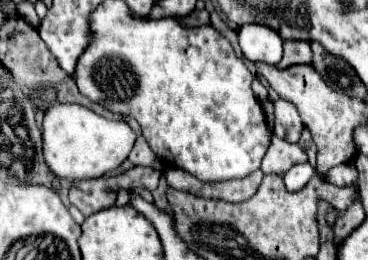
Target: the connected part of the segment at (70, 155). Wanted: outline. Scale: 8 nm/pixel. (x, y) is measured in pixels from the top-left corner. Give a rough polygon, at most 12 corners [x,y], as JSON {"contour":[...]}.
{"contour":[[78,104],[44,114],[52,174],[90,180],[116,170],[136,134]]}

